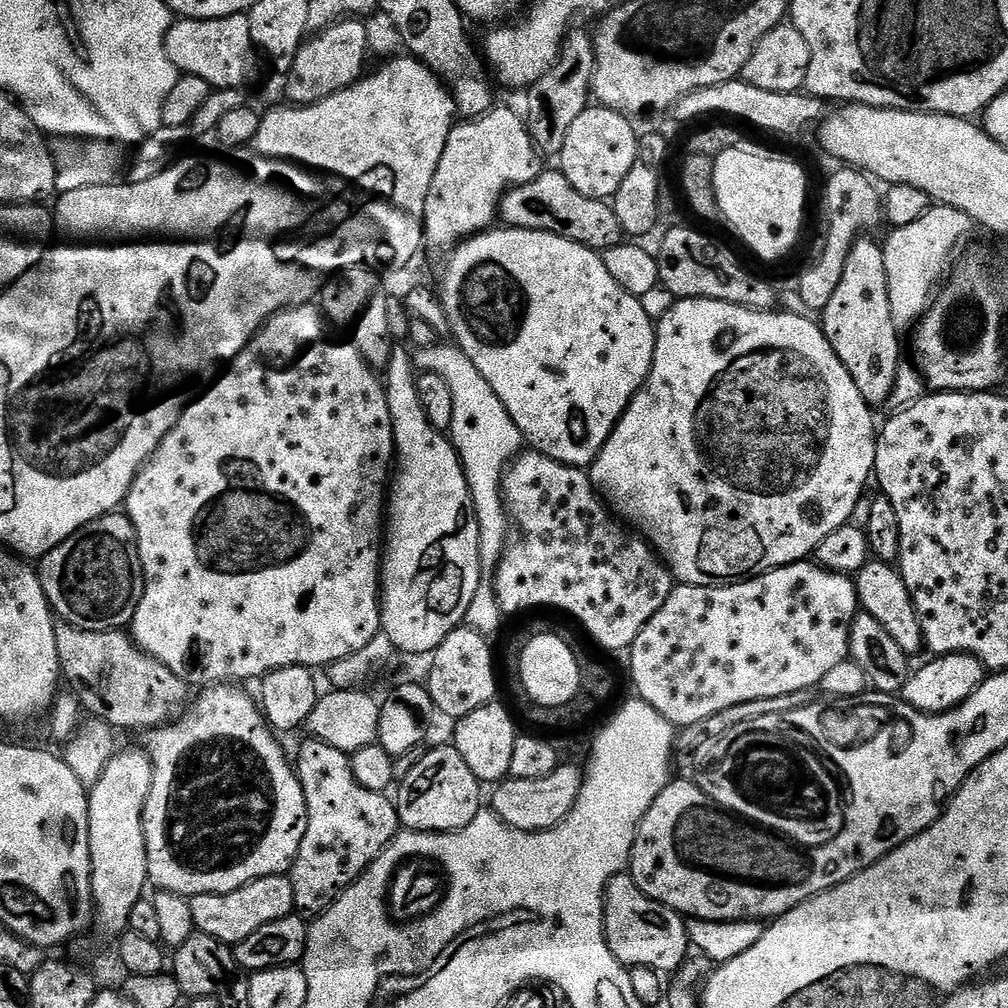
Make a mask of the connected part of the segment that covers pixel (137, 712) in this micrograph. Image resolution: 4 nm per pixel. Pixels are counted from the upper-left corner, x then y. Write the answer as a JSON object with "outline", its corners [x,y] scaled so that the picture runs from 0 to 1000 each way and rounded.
{"outline":[[[60,617],[56,620],[56,636],[58,637],[58,657],[65,679],[76,694],[80,703],[88,711],[108,718],[113,724],[119,722],[143,722],[150,724],[162,722],[183,709],[188,698],[188,680],[177,673],[165,661],[161,661],[153,652],[145,650],[131,634],[126,626],[94,627],[93,625],[77,625],[73,621]]]}

